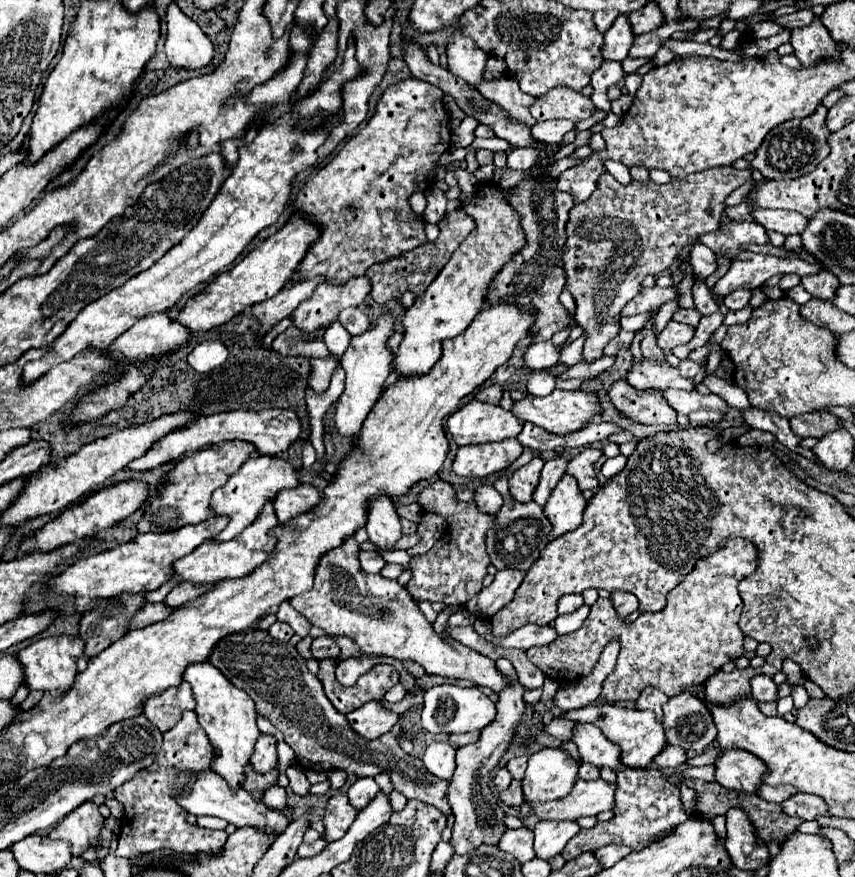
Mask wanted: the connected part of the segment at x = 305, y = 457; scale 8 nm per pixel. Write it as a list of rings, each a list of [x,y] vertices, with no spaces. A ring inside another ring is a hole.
[[[304,438],[303,441],[307,441],[303,442],[303,452],[302,452],[303,467],[309,468],[316,461],[316,452],[311,442],[308,442],[310,441],[309,438]]]

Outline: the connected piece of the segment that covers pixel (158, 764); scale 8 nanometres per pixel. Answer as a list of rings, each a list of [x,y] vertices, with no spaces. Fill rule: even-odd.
[[[184,712],[178,726],[168,730],[164,734],[162,752],[158,754],[158,760],[126,784],[122,788],[114,790],[114,796],[118,802],[124,804],[124,818],[118,838],[118,856],[134,858],[138,854],[154,852],[154,850],[174,850],[184,854],[216,854],[226,844],[226,832],[224,830],[210,830],[202,828],[198,824],[188,824],[186,816],[188,812],[176,802],[178,794],[186,790],[190,782],[196,780],[196,774],[208,772],[214,760],[214,748],[206,736],[206,732],[200,728],[196,712]]]

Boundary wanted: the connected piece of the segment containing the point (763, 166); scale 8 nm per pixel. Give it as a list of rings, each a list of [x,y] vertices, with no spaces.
[[[818,106],[814,114],[810,114],[806,118],[788,120],[786,124],[780,124],[778,128],[774,128],[774,132],[770,132],[770,136],[766,136],[766,140],[758,148],[756,158],[752,160],[752,168],[760,170],[762,176],[768,180],[798,178],[802,174],[812,172],[830,152],[830,148],[826,144],[830,130],[826,128],[824,118],[826,118],[826,108]]]

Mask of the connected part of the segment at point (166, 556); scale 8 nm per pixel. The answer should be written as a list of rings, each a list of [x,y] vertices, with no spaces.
[[[212,516],[202,524],[182,526],[172,532],[146,532],[138,534],[132,542],[120,544],[96,556],[80,558],[72,566],[68,566],[62,574],[50,580],[56,594],[74,594],[76,610],[84,614],[94,606],[94,600],[112,598],[122,592],[150,592],[168,582],[174,574],[174,562],[188,556],[194,548],[198,548],[204,540],[218,536],[228,526],[228,516]]]

